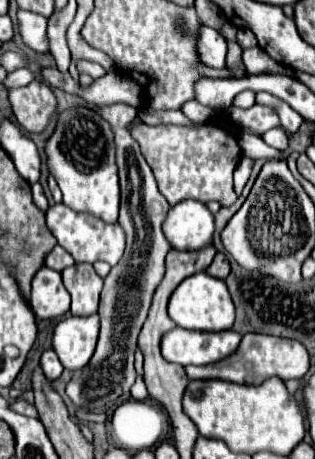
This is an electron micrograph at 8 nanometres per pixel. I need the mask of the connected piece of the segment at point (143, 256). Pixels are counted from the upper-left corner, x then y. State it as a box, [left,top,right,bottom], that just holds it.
[67,104,171,412]

